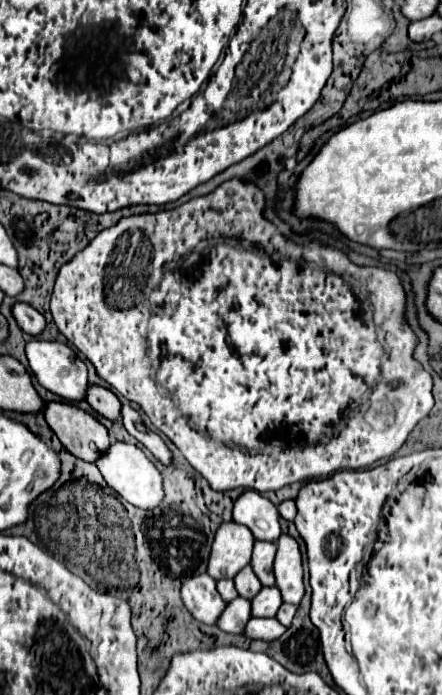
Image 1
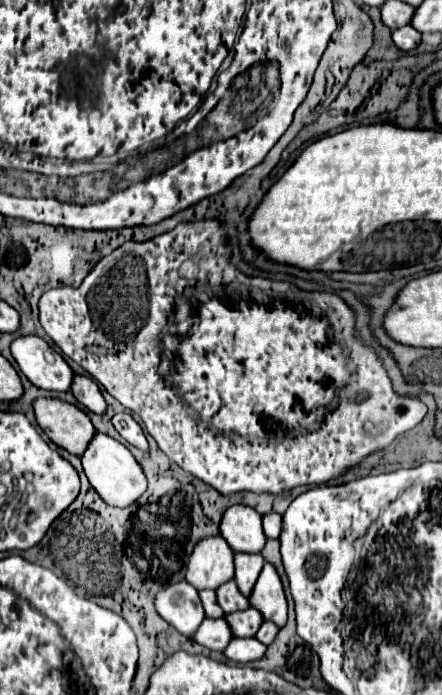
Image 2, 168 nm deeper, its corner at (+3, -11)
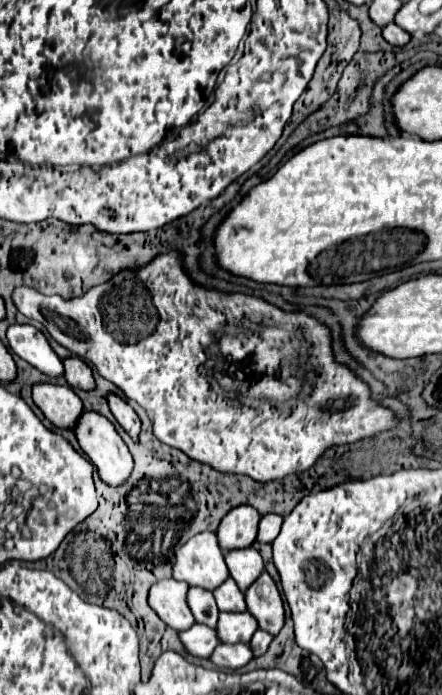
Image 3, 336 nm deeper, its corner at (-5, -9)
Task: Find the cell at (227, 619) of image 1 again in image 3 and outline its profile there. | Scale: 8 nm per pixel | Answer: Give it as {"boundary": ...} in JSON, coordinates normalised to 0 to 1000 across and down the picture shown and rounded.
{"boundary":[[[437,898],[428,906],[405,909],[405,921],[419,929],[419,935],[446,947],[468,947],[495,927],[486,906],[455,898]]]}

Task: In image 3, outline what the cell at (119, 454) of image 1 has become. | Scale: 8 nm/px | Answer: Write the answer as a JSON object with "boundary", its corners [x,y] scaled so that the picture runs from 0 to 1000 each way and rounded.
{"boundary":[[[188,590],[183,601],[174,601],[174,610],[170,610],[165,622],[174,627],[179,642],[188,645],[188,650],[201,656],[201,662],[219,673],[233,694],[242,694],[251,699],[269,699],[269,696],[283,694],[283,688],[292,688],[296,673],[301,673],[301,659],[287,647],[287,639],[265,624],[260,613],[233,596],[224,596],[215,590]]]}

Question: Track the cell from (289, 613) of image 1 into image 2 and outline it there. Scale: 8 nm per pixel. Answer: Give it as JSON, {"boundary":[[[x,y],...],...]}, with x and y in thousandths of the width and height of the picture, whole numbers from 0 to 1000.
{"boundary":[[[600,892],[595,898],[590,898],[590,904],[586,904],[586,909],[581,909],[581,918],[595,924],[595,927],[613,927],[618,921],[622,921],[622,915],[627,915],[627,909],[631,909],[631,904],[627,904],[627,898],[618,898],[613,892]]]}

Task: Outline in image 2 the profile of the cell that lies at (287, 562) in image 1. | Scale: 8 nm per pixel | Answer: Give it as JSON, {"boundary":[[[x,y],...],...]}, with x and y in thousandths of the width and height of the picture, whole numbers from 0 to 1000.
{"boundary":[[[613,809],[595,814],[563,866],[572,875],[581,875],[600,886],[600,892],[618,892],[627,901],[645,901],[649,860],[645,860],[640,837],[627,826],[627,817]]]}

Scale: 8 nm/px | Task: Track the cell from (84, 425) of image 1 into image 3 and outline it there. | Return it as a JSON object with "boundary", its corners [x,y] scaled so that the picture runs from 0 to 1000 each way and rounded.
{"boundary":[[[111,550],[75,553],[75,578],[129,616],[165,616],[188,593],[188,581],[161,555]]]}

